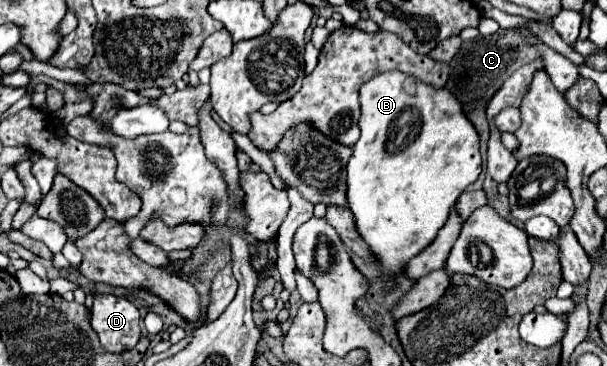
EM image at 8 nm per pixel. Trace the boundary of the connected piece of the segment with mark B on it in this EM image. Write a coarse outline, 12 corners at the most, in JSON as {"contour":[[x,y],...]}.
{"contour":[[361,87],[347,207],[393,291],[479,177],[447,89]]}

